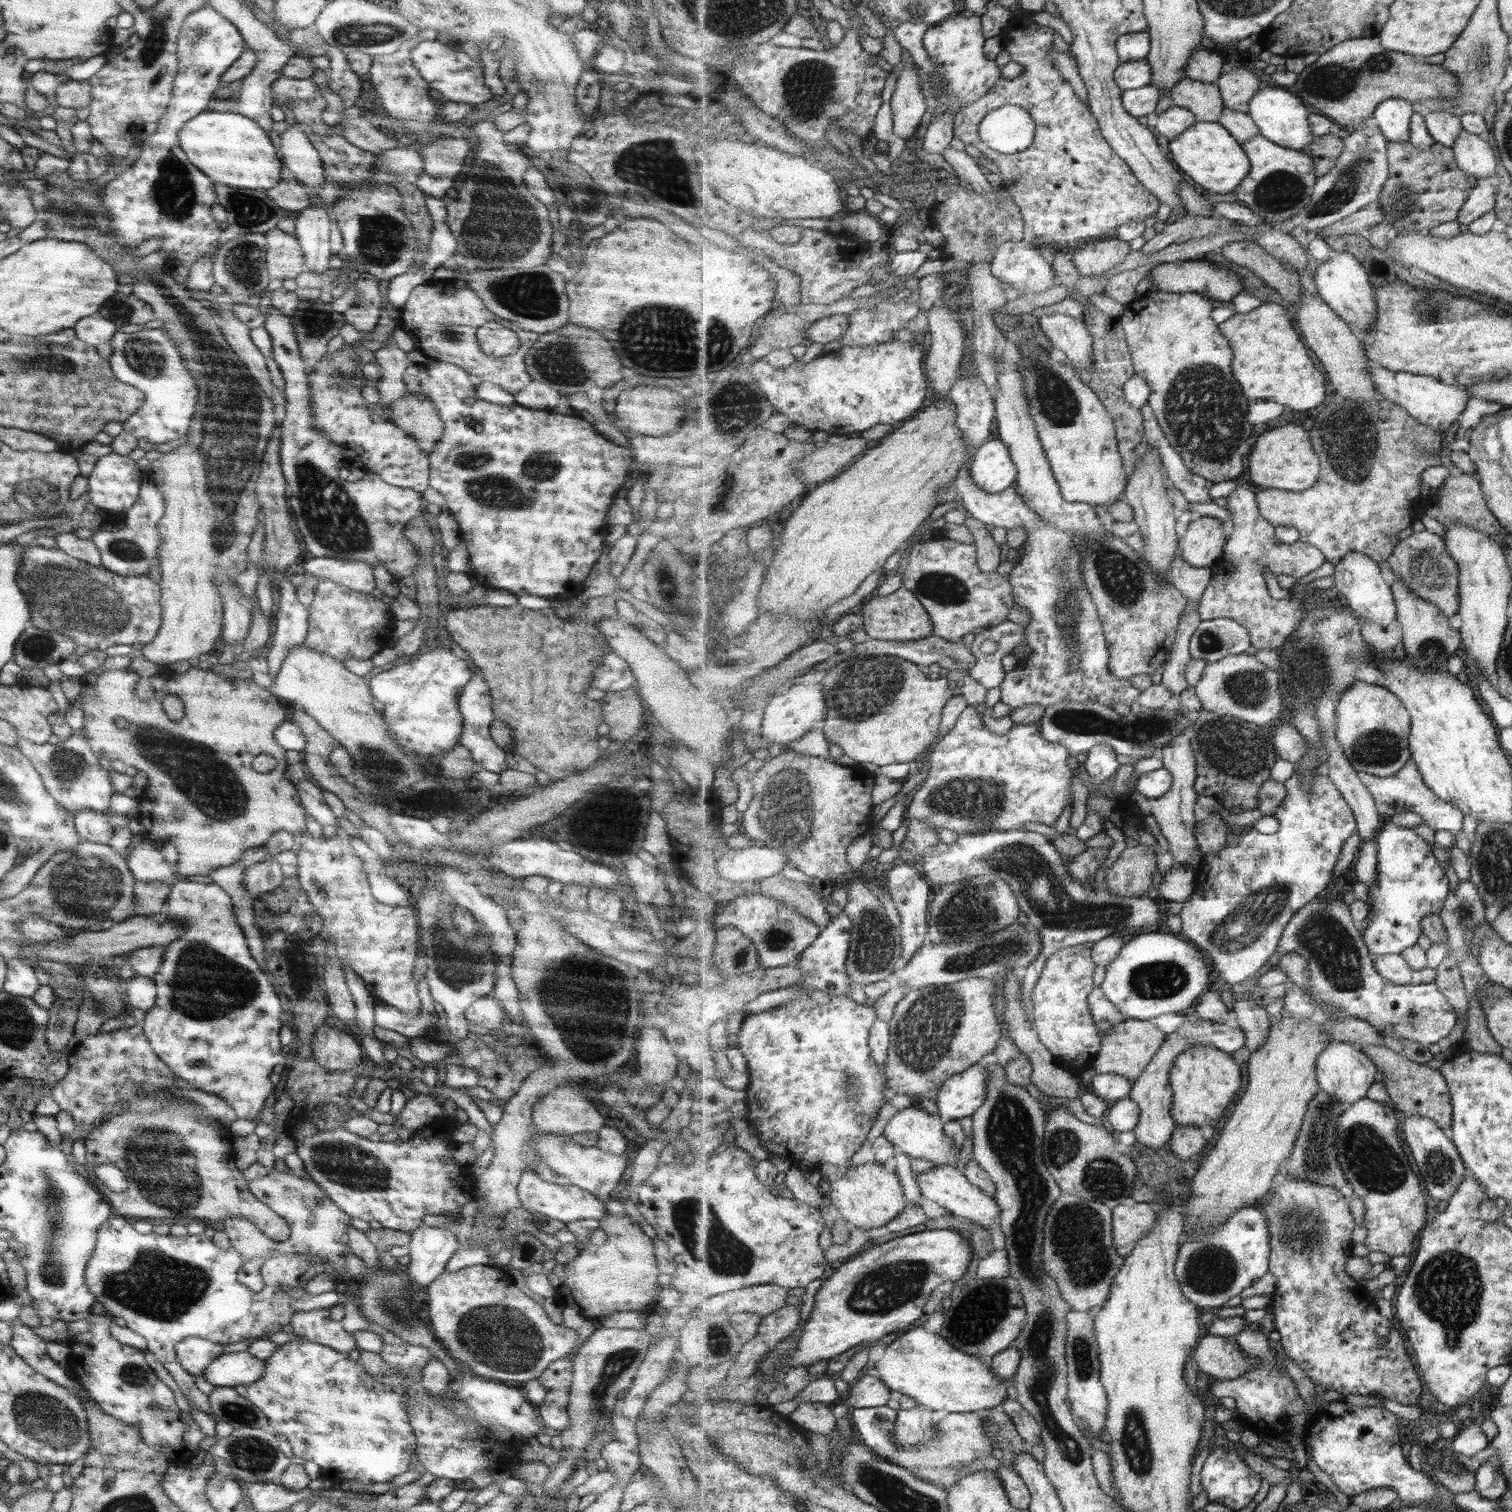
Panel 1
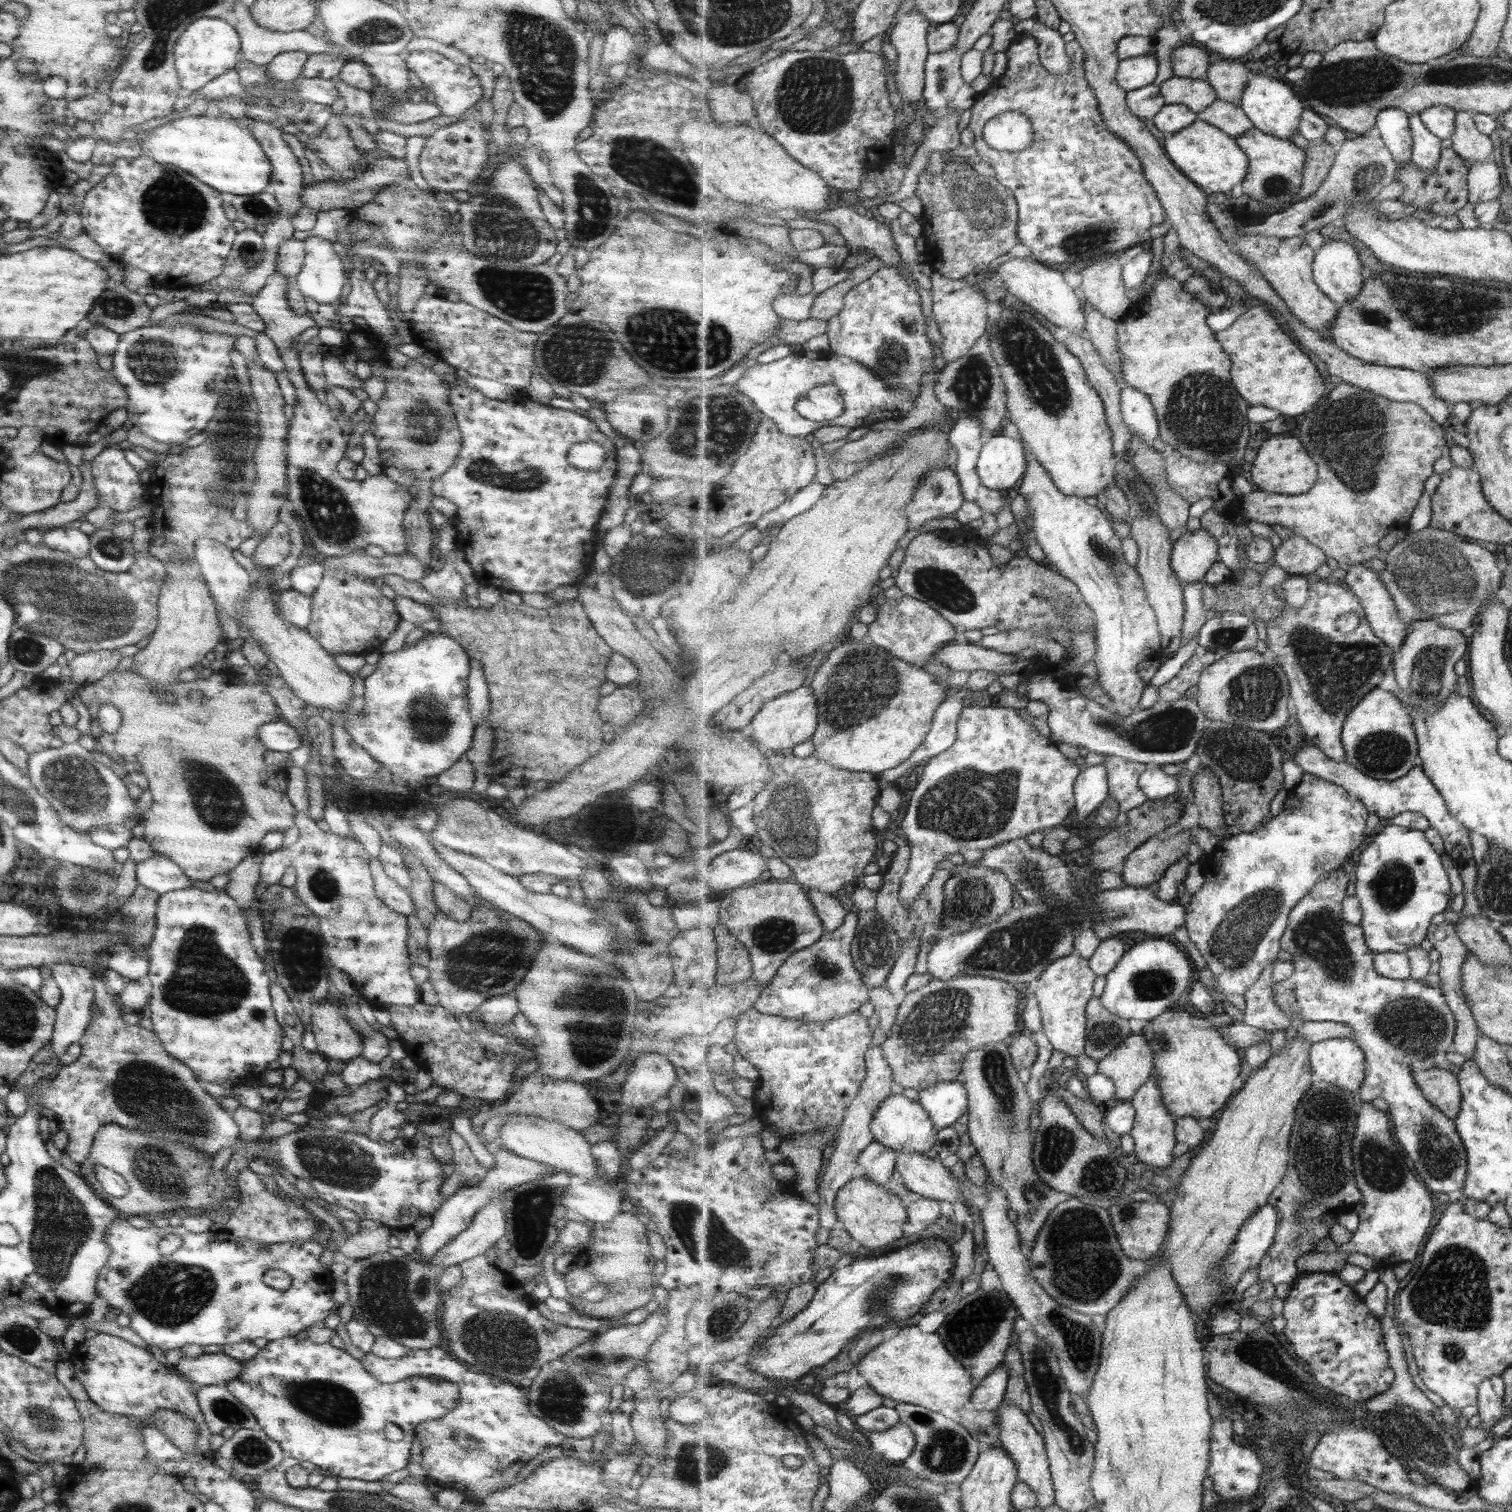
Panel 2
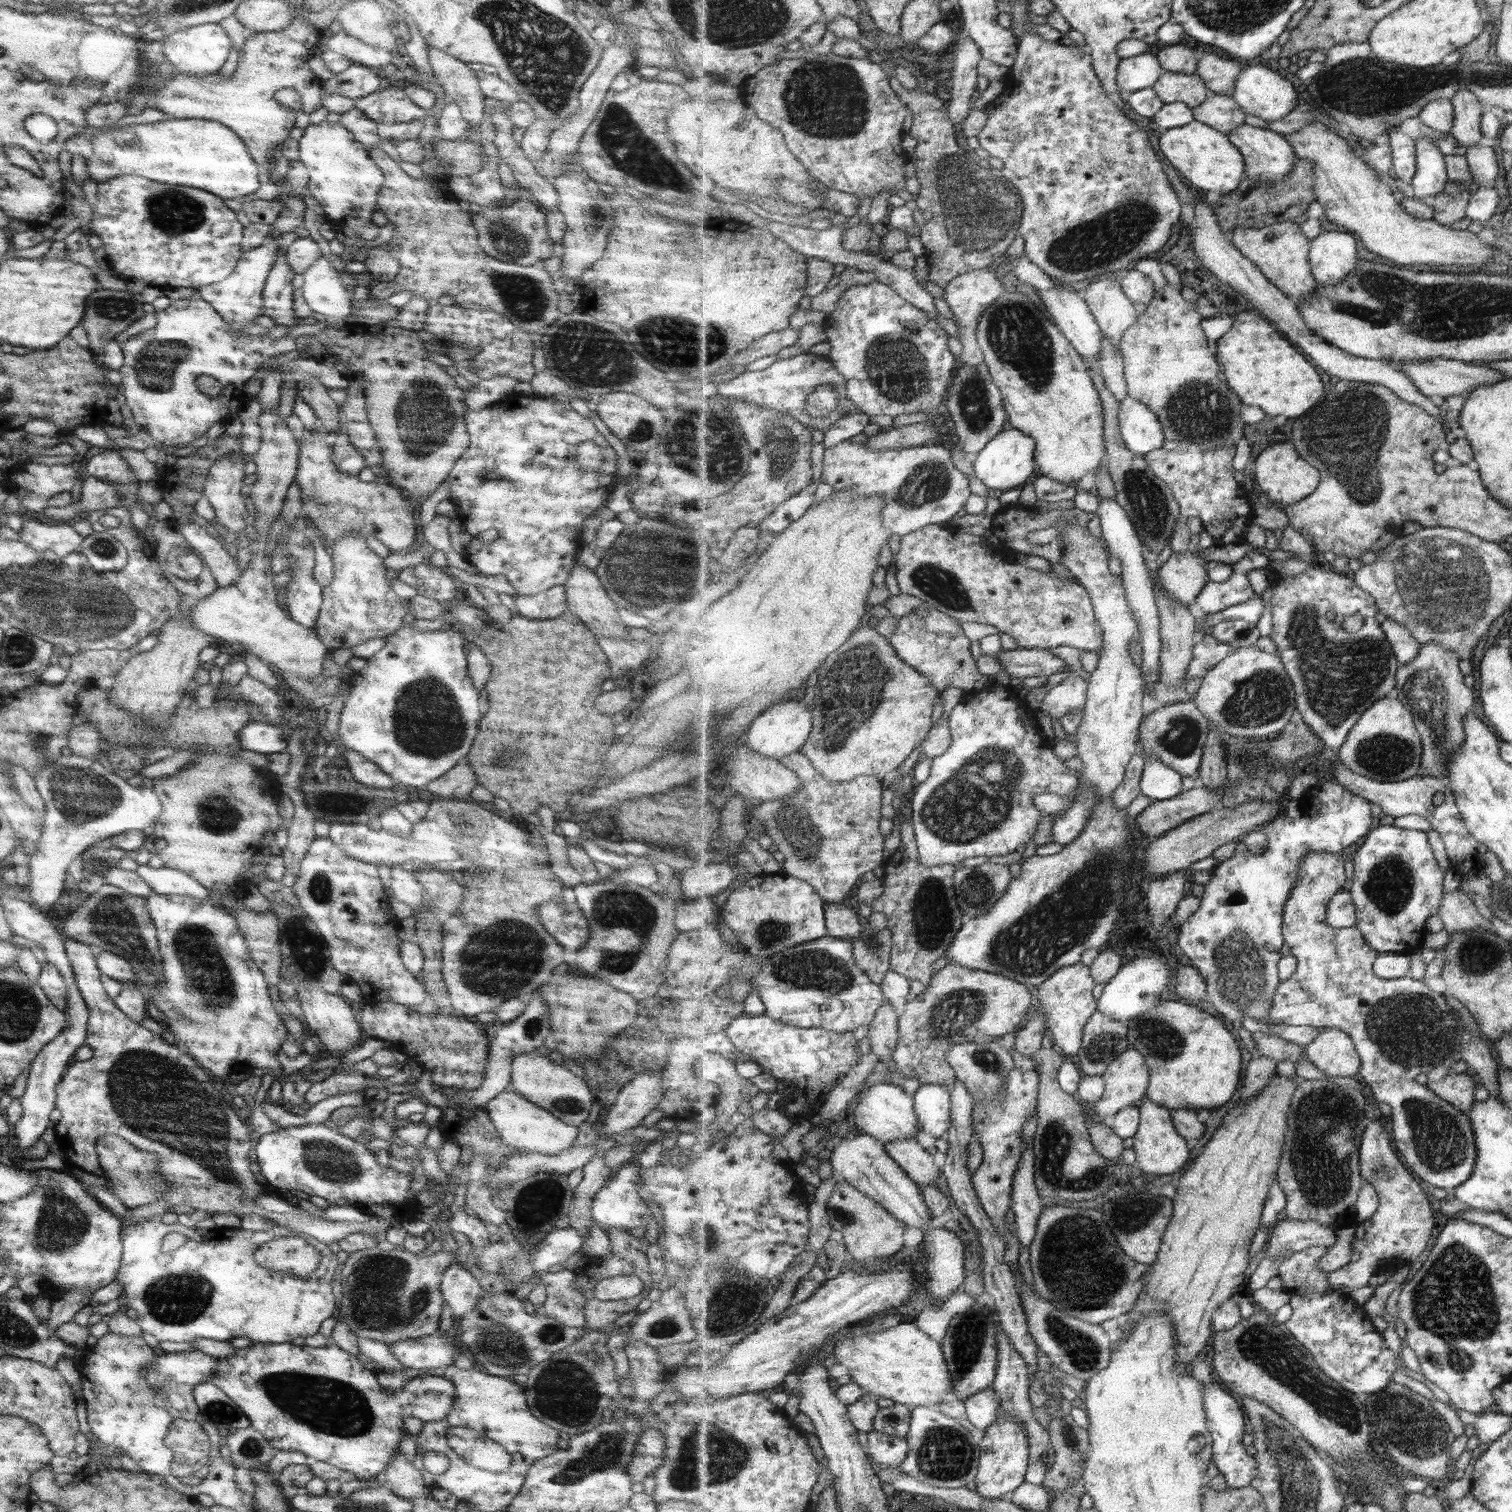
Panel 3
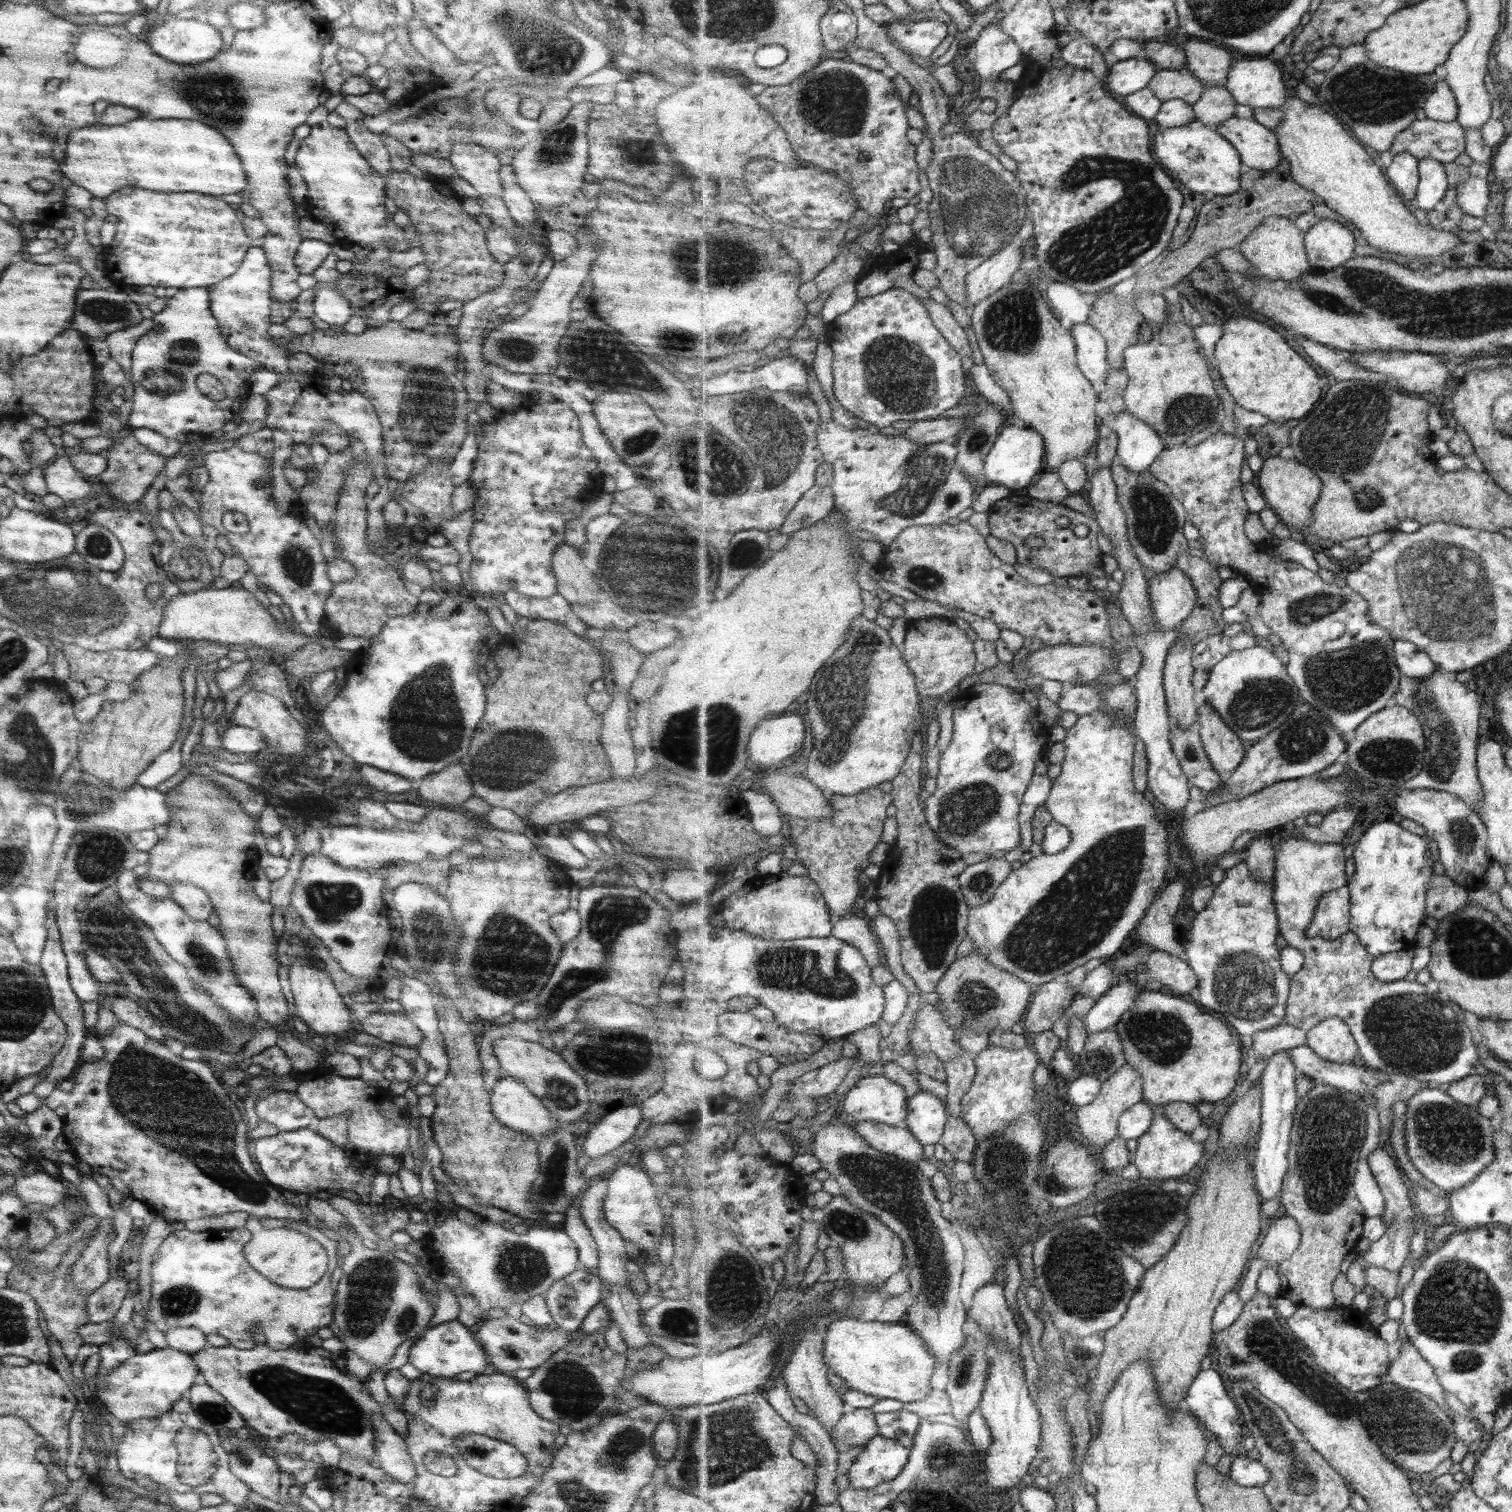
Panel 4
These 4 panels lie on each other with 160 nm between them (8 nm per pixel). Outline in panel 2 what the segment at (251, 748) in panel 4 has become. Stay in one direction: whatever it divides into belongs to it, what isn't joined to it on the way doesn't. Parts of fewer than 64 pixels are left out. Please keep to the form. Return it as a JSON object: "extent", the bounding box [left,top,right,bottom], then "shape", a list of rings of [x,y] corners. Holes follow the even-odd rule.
{"extent":[256,721,301,753],"shape":[[[271,721],[261,725],[256,738],[269,751],[288,753],[301,744],[298,732],[283,721]]]}

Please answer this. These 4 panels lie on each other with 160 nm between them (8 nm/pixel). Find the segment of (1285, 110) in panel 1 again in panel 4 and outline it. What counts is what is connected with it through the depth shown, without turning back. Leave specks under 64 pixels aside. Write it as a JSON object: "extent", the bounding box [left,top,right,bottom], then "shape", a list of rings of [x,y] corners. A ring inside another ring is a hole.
{"extent":[1226,56,1287,109],"shape":[[[1265,56],[1235,62],[1226,87],[1239,104],[1247,104],[1253,109],[1281,109],[1287,102],[1287,86],[1278,63]]]}

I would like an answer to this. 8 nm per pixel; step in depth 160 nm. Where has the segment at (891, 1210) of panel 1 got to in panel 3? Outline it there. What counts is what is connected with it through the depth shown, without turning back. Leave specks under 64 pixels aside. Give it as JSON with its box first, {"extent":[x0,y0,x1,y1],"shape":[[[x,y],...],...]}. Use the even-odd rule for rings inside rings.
{"extent":[828,1180,908,1268],"shape":[[[845,1180],[840,1181],[838,1189],[828,1200],[828,1211],[833,1228],[841,1232],[844,1243],[852,1252],[854,1260],[863,1262],[864,1268],[867,1268],[866,1262],[897,1254],[905,1244],[903,1234],[908,1227],[906,1222],[898,1219],[891,1214],[890,1210],[887,1210],[887,1207]]]}

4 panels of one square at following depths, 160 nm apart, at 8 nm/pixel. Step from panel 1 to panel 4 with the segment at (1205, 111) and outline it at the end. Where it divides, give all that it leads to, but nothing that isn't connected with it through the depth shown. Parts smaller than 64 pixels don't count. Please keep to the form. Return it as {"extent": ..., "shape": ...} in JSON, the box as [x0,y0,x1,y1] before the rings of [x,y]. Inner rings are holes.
{"extent":[1148,68,1207,106],"shape":[[[1188,68],[1183,70],[1158,69],[1154,80],[1148,86],[1163,102],[1180,98],[1193,106],[1202,100],[1207,87],[1203,81]]]}

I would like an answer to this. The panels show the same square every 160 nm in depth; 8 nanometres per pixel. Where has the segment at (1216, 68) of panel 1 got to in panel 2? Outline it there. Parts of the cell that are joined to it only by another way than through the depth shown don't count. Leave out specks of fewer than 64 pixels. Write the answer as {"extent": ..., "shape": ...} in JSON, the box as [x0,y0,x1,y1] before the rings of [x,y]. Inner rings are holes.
{"extent":[1171,45,1213,80],"shape":[[[1184,45],[1173,51],[1171,64],[1177,76],[1207,80],[1209,65],[1213,62],[1211,57],[1203,48]]]}

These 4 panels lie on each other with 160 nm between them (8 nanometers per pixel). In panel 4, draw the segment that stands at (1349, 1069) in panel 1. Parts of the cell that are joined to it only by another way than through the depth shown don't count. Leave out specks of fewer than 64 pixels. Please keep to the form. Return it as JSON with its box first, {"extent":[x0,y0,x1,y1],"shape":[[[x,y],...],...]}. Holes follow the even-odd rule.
{"extent":[1307,1017,1359,1064],"shape":[[[1339,1017],[1327,1019],[1307,1033],[1309,1045],[1321,1058],[1347,1064],[1359,1061],[1358,1043],[1350,1027]]]}

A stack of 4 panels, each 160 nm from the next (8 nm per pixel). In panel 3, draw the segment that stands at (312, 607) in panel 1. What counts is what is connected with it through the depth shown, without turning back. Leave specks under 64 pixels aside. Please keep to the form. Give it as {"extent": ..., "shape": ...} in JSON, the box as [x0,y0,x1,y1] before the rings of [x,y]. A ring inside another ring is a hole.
{"extent":[312,535,407,652],"shape":[[[347,535],[333,541],[328,549],[332,562],[332,577],[330,583],[321,587],[322,601],[312,628],[323,646],[326,646],[329,652],[337,648],[353,648],[369,638],[383,638],[397,630],[402,624],[403,616],[407,613],[406,600],[397,597],[391,591],[389,585],[392,575],[383,566],[382,559],[367,549],[365,539]]]}

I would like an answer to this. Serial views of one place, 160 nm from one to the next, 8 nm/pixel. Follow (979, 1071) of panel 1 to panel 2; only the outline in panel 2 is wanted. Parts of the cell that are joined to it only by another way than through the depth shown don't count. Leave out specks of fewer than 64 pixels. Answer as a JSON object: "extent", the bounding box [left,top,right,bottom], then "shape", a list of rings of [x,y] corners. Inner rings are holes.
{"extent":[918,1080,970,1129],"shape":[[[959,1080],[937,1083],[921,1090],[918,1101],[927,1109],[938,1129],[954,1126],[970,1109],[967,1087]]]}

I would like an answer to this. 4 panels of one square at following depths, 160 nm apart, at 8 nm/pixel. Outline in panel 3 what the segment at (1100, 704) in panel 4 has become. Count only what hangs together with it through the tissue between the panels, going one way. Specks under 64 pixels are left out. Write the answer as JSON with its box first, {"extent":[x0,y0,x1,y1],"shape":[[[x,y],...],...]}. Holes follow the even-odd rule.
{"extent":[1039,672,1088,719],"shape":[[[1070,672],[1060,685],[1054,686],[1040,702],[1039,710],[1047,712],[1053,719],[1085,706],[1088,699],[1088,682],[1077,672]]]}

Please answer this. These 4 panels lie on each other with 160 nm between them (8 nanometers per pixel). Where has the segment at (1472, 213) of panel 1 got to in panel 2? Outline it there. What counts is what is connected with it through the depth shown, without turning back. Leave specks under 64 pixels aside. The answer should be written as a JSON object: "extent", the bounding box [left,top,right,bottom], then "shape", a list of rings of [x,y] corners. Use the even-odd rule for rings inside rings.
{"extent":[1469,157,1503,207],"shape":[[[1492,157],[1487,162],[1478,162],[1469,166],[1469,202],[1475,207],[1482,202],[1497,200],[1499,194],[1503,192],[1503,172],[1499,164]]]}

